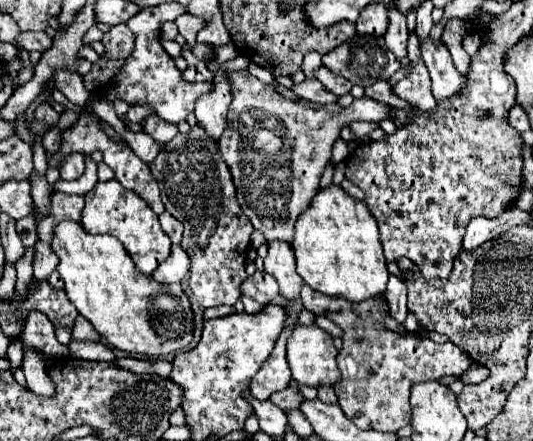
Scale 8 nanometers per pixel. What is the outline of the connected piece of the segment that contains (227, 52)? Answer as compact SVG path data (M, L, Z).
M230 42L225 46L214 45L214 50L215 50L215 53L217 54L216 62L219 65L222 65L226 61L235 58L239 54L233 42Z

